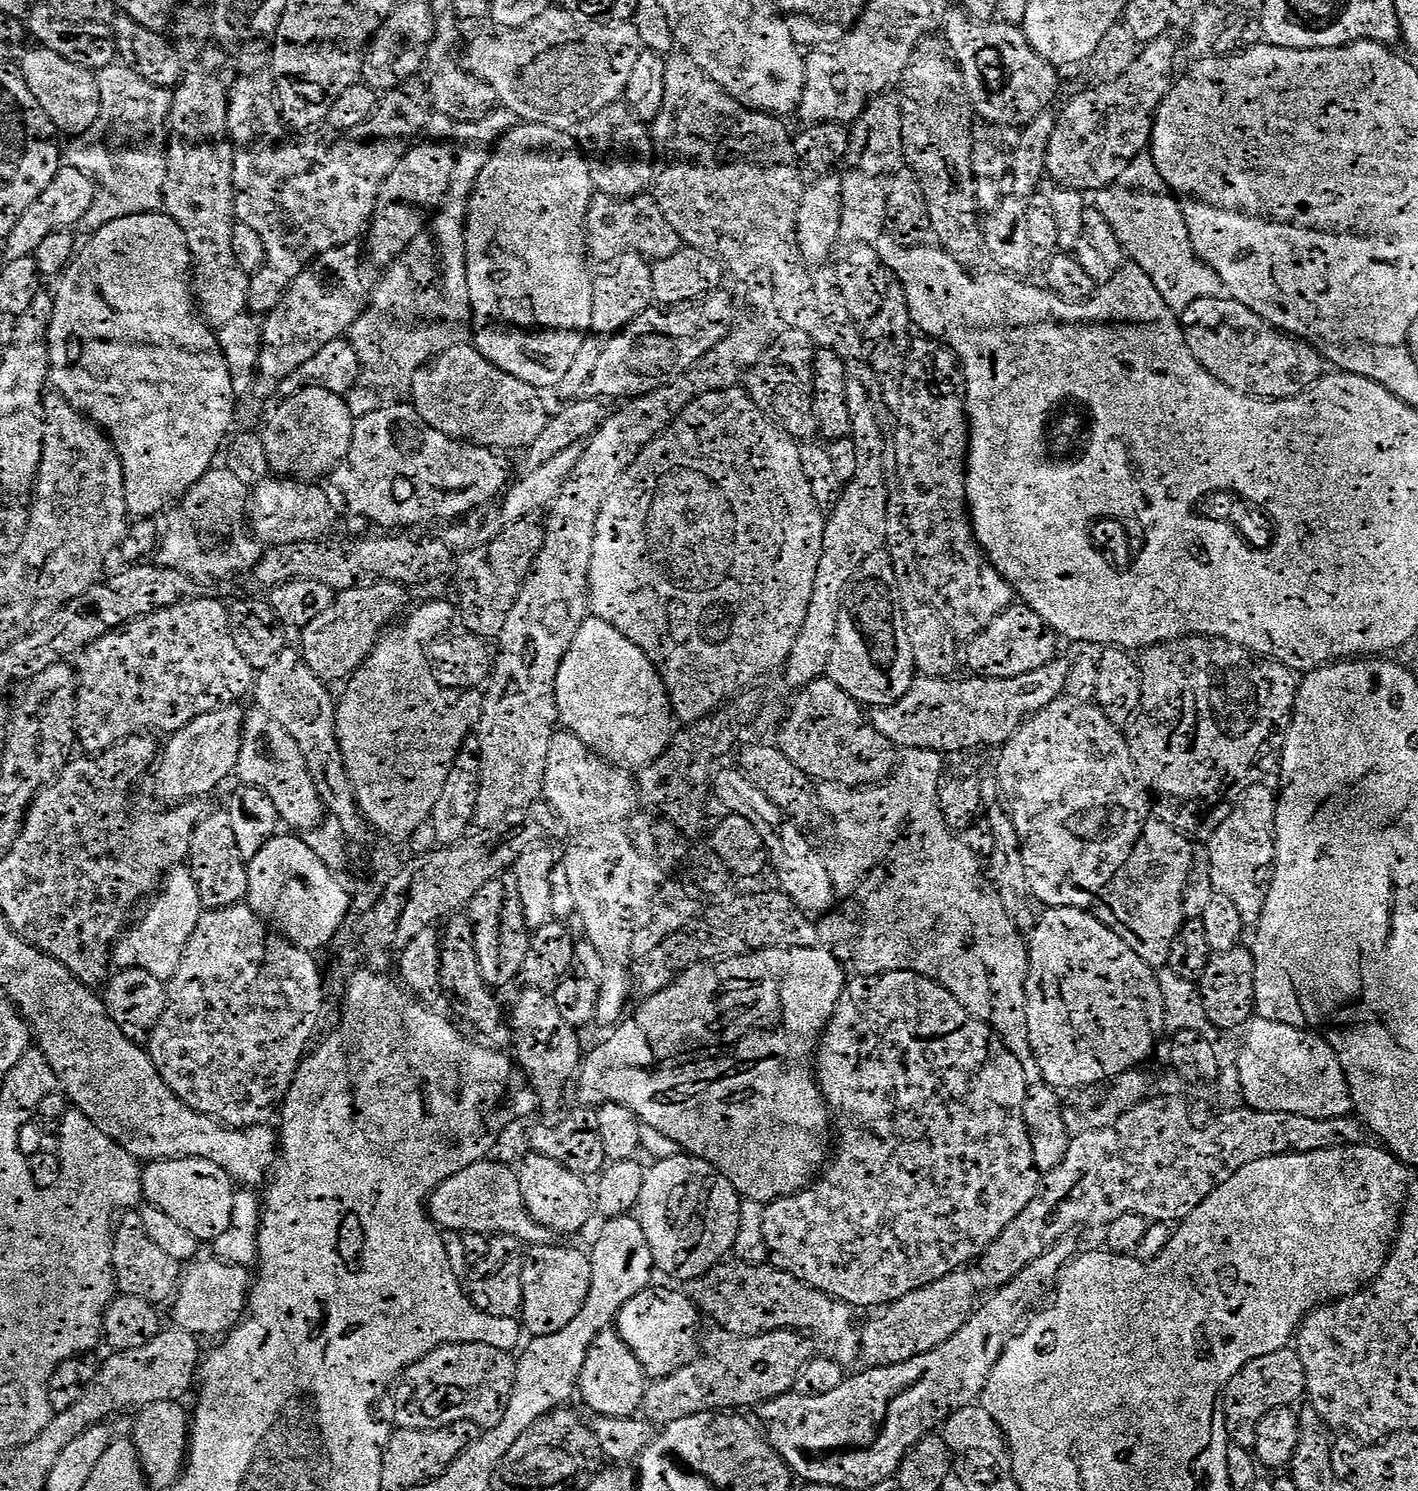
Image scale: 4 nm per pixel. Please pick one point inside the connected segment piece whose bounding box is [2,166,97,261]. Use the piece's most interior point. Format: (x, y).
(62, 205)

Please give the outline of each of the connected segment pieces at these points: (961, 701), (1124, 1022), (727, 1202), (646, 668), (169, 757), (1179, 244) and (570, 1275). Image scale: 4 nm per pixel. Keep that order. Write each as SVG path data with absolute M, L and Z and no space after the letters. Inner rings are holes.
M1057 658L1046 662L1046 666L1038 666L1038 670L1030 670L1030 674L1018 674L1018 678L986 676L960 681L960 678L917 675L910 690L906 690L906 694L902 694L898 702L875 709L871 713L870 723L888 738L897 750L917 748L947 754L972 752L977 750L976 748L995 749L997 746L1003 746L1024 723L1034 714L1038 714L1038 710L1050 706L1050 702L1068 692L1068 675L1071 669L1072 665L1067 659L1064 661L1063 658Z
M1050 908L1043 913L1040 925L1032 932L1032 937L1027 937L1028 945L1028 981L1026 982L1026 1026L1030 1026L1030 1046L1034 1046L1034 1058L1038 1058L1038 1066L1042 1066L1044 1075L1043 1083L1057 1090L1071 1090L1085 1088L1091 1084L1102 1084L1110 1078L1114 1078L1123 1072L1131 1072L1139 1069L1140 1064L1156 1048L1156 1039L1164 1027L1164 1003L1162 1002L1162 990L1156 977L1157 969L1151 968L1114 930L1110 930L1098 918L1094 918L1089 912L1083 912L1077 908Z
M681 1154L669 1160L657 1160L651 1166L653 1168L649 1167L645 1171L645 1181L642 1182L638 1222L646 1234L646 1242L650 1242L655 1267L659 1271L661 1268L666 1275L673 1276L676 1280L682 1280L681 1282L696 1280L719 1265L727 1257L724 1255L732 1252L738 1238L742 1197L733 1184L716 1169L715 1164L708 1164L696 1156ZM680 1200L684 1200L684 1204L692 1200L692 1212L684 1212L684 1216L676 1212L676 1216L672 1216L676 1224L668 1224L668 1220L664 1220L664 1212L668 1212L668 1204L680 1204Z
M589 615L588 619L578 626L578 634L574 634L574 642L562 658L562 666L558 666L558 682L556 683L556 700L559 723L567 731L582 738L591 752L625 770L639 770L659 760L673 738L674 717L672 703L668 697L666 686L660 677L660 671L653 666L650 658L623 636L610 622Z
M239 703L227 704L224 708L214 710L210 714L202 714L198 718L194 718L194 722L190 722L182 730L171 733L168 745L163 745L162 751L158 756L158 763L154 768L154 776L156 772L156 792L164 800L172 800L168 802L192 802L196 796L208 796L224 779L230 777L236 771L236 763L238 762L238 754L242 746L242 737L244 737L244 717L245 709L240 709Z
M1141 153L1112 184L1095 193L1094 206L1105 216L1111 233L1122 242L1129 257L1150 274L1163 300L1174 312L1182 314L1202 298L1223 295L1223 281L1200 259L1193 246L1185 209L1162 178L1151 153Z
M558 1244L529 1247L524 1258L522 1328L529 1337L558 1334L562 1326L570 1326L590 1294L592 1262L589 1253L576 1248L559 1248Z

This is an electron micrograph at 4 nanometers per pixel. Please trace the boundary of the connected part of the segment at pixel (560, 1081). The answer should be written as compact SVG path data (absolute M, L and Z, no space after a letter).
M530 987L516 1000L512 1012L510 1008L510 1028L512 1024L512 1044L516 1047L514 1060L519 1071L526 1077L541 1109L552 1112L564 1100L568 1083L577 1079L582 1063L580 1040L577 1029L562 1018L562 1013L551 995Z

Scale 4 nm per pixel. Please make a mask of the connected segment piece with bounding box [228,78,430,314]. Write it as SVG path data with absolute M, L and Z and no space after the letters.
M413 78L402 86L383 93L376 105L375 114L362 122L362 126L354 126L348 132L320 130L324 132L286 132L282 136L276 136L280 128L272 128L272 124L281 121L282 117L280 112L264 112L264 108L268 108L268 100L264 100L264 84L252 84L252 96L248 96L248 100L236 100L236 104L228 104L228 135L231 136L235 149L236 219L255 230L265 244L263 267L251 273L248 282L249 313L273 312L278 302L282 302L284 291L312 261L326 254L326 250L359 241L367 233L384 180L394 174L394 166L398 166L398 162L408 152L409 145L404 144L404 140L418 135L428 124L430 88L422 81L423 79Z

